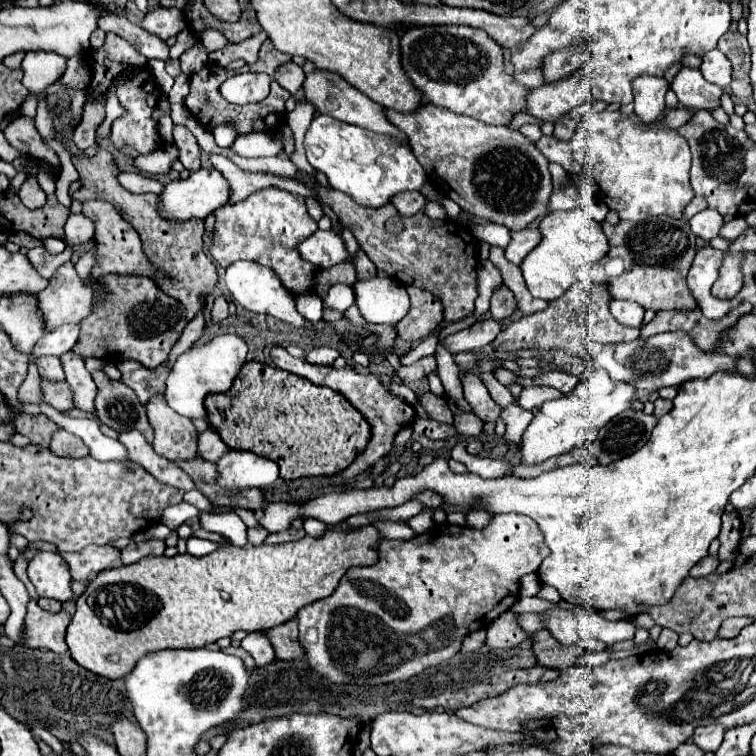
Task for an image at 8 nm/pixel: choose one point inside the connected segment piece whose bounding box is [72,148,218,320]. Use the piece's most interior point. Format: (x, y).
(183, 271)

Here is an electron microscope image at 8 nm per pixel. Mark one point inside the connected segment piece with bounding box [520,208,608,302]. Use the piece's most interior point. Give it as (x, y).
(550, 269)

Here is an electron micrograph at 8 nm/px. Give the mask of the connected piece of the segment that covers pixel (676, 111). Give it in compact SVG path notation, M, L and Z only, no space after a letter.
M672 108L668 114L666 114L666 120L664 120L664 124L668 124L670 128L680 128L680 126L684 126L688 120L690 120L690 116L692 116L694 112L688 112L688 108Z

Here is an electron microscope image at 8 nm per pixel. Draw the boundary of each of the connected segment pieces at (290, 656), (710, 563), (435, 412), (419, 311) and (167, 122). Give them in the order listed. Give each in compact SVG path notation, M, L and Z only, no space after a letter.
M290 620L286 624L280 624L272 630L266 632L278 660L294 660L294 658L302 658L304 656L304 648L298 642L298 624L296 620Z
M706 556L702 558L692 570L690 570L690 576L694 578L700 578L700 576L706 576L706 574L712 574L716 568L718 568L718 556Z
M424 392L424 394L418 394L418 402L424 406L424 410L428 412L428 416L432 420L438 420L438 422L446 422L446 424L452 424L454 422L454 414L450 412L446 400L434 396L432 392Z
M408 286L408 294L410 294L412 306L410 306L408 314L396 324L398 338L408 340L408 342L424 340L442 326L444 306L442 306L440 298L432 296L428 290Z
M162 116L158 120L158 130L160 130L160 136L170 144L172 142L172 120L170 120L170 116Z

